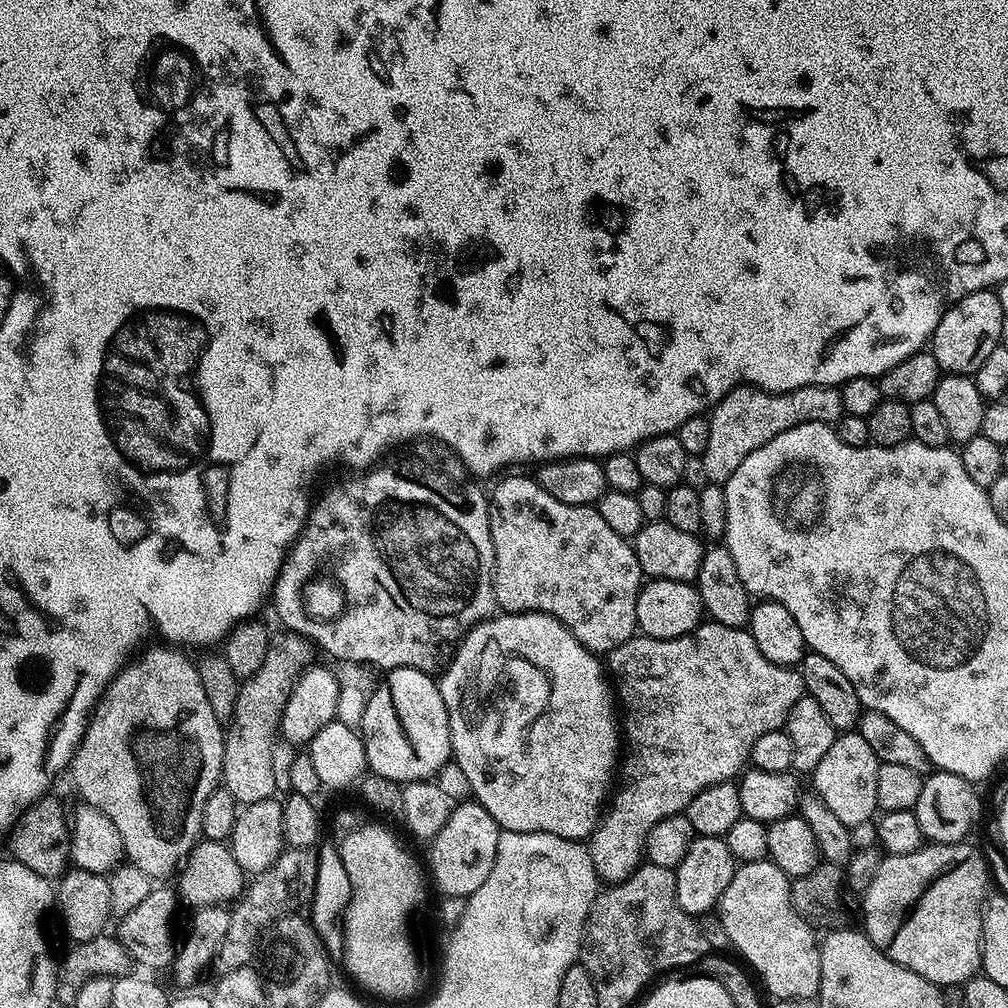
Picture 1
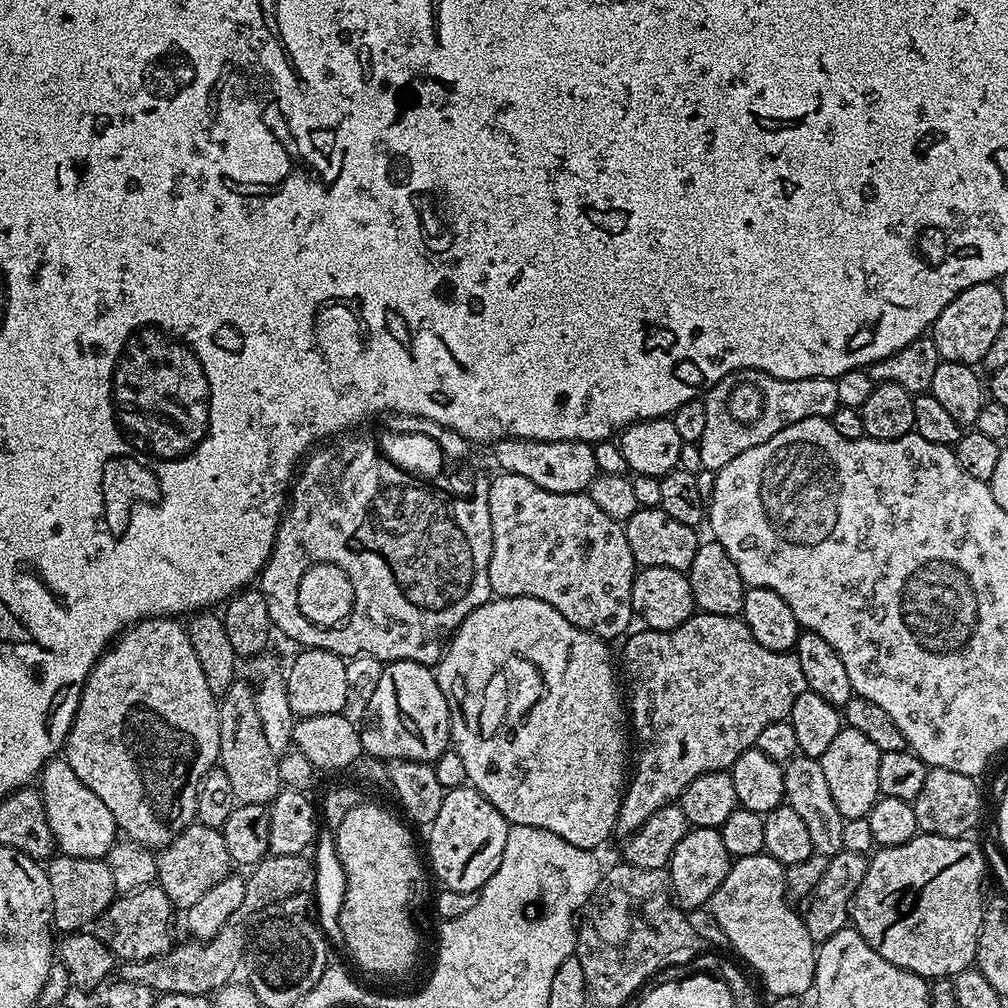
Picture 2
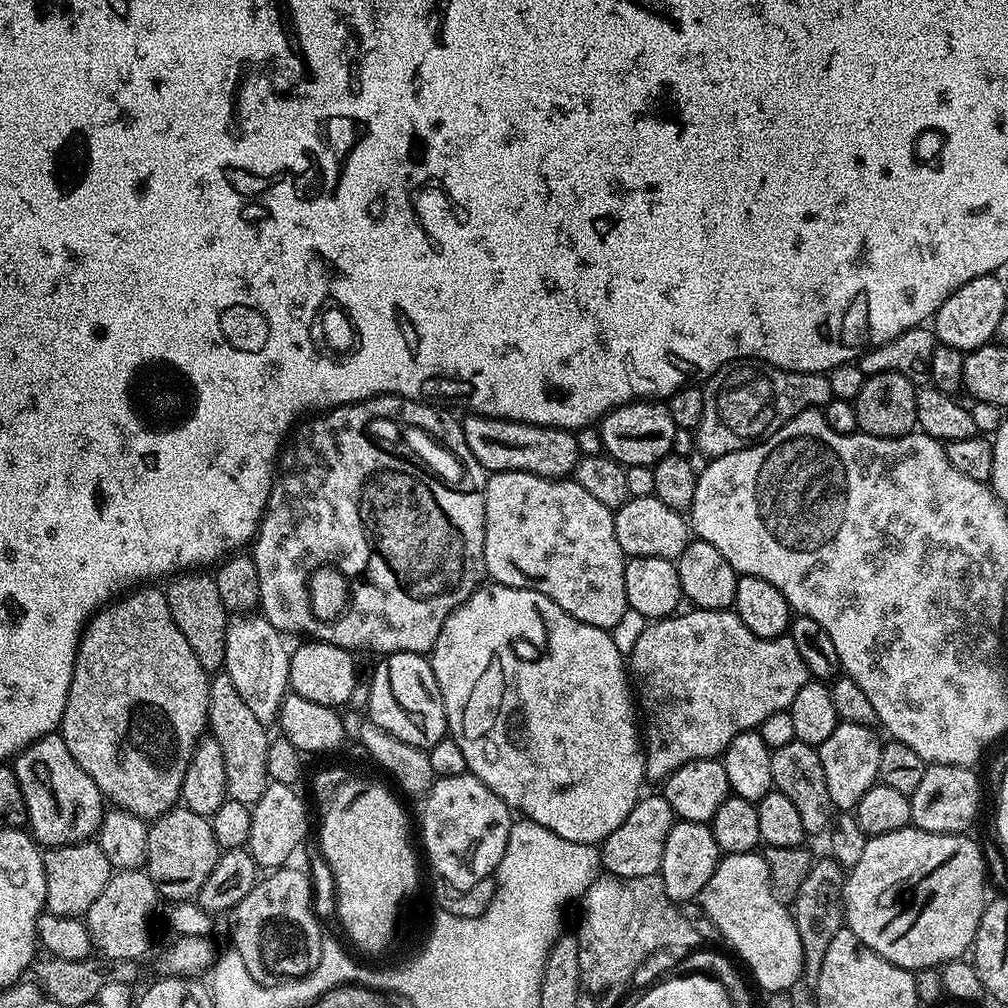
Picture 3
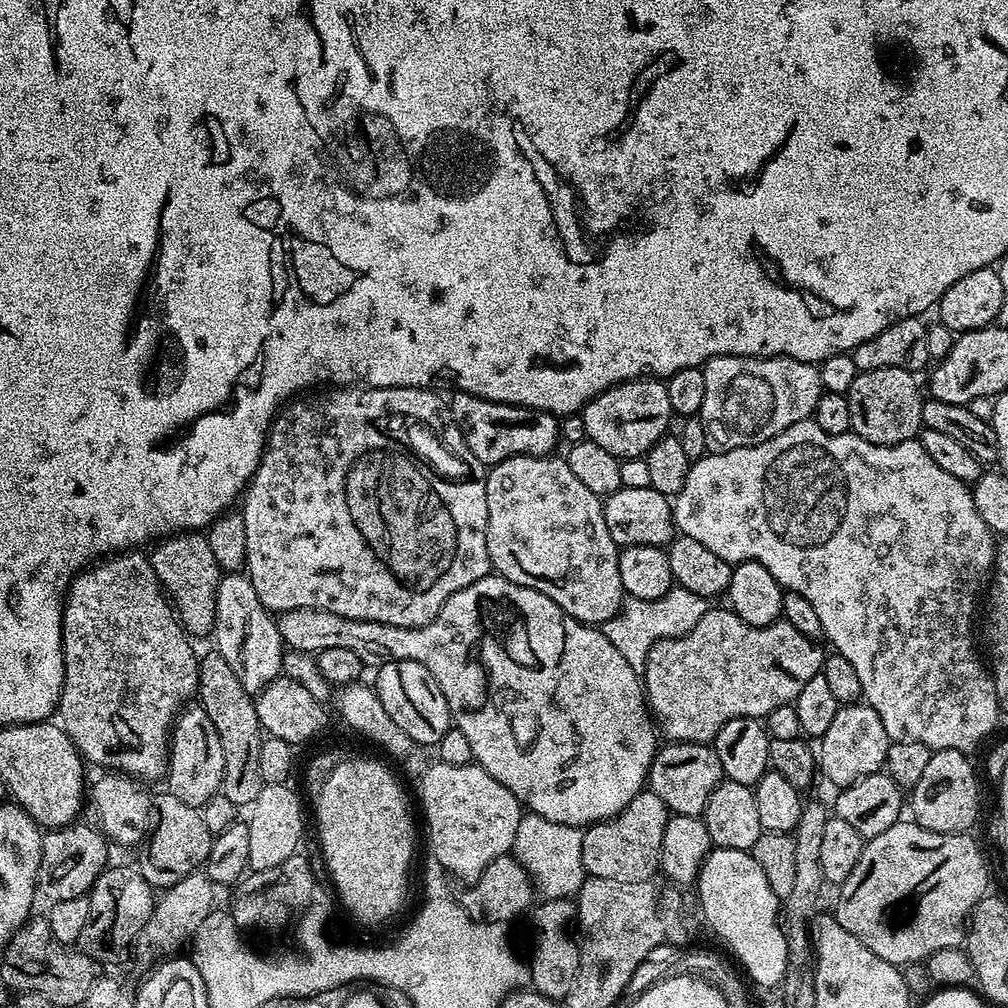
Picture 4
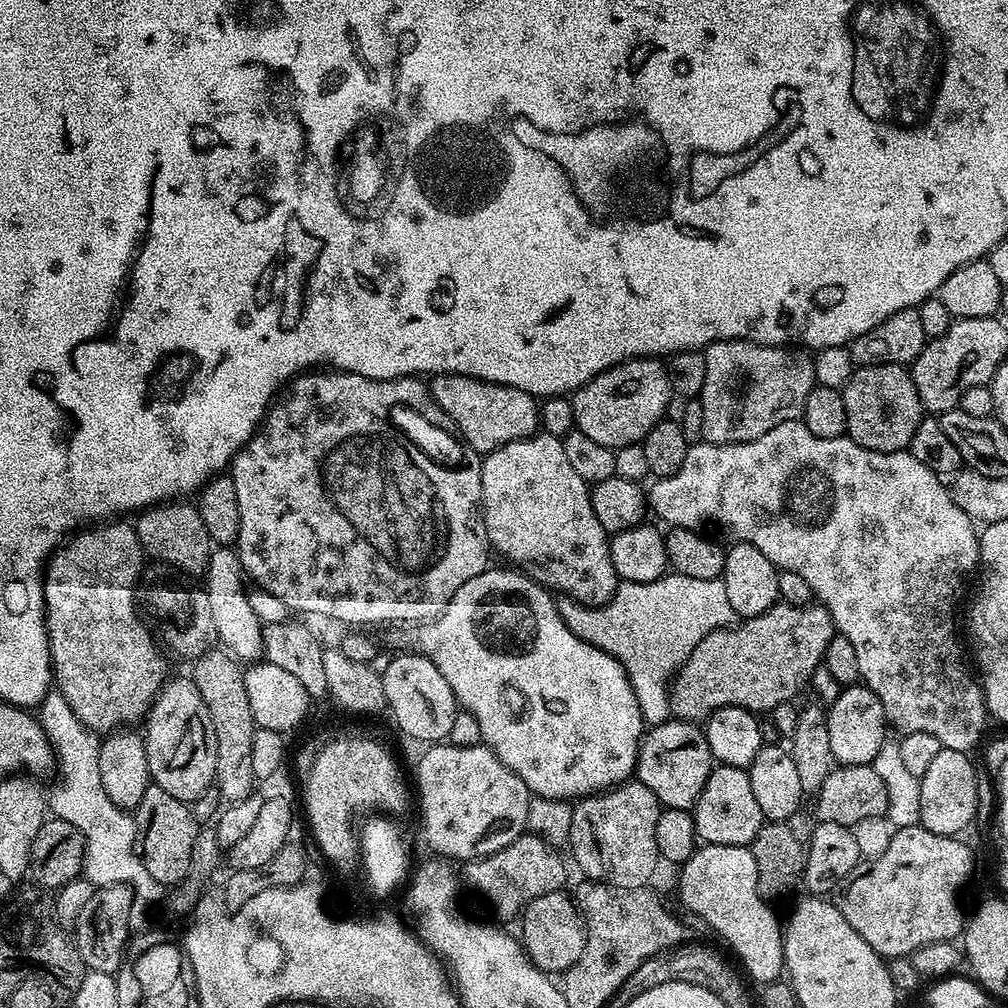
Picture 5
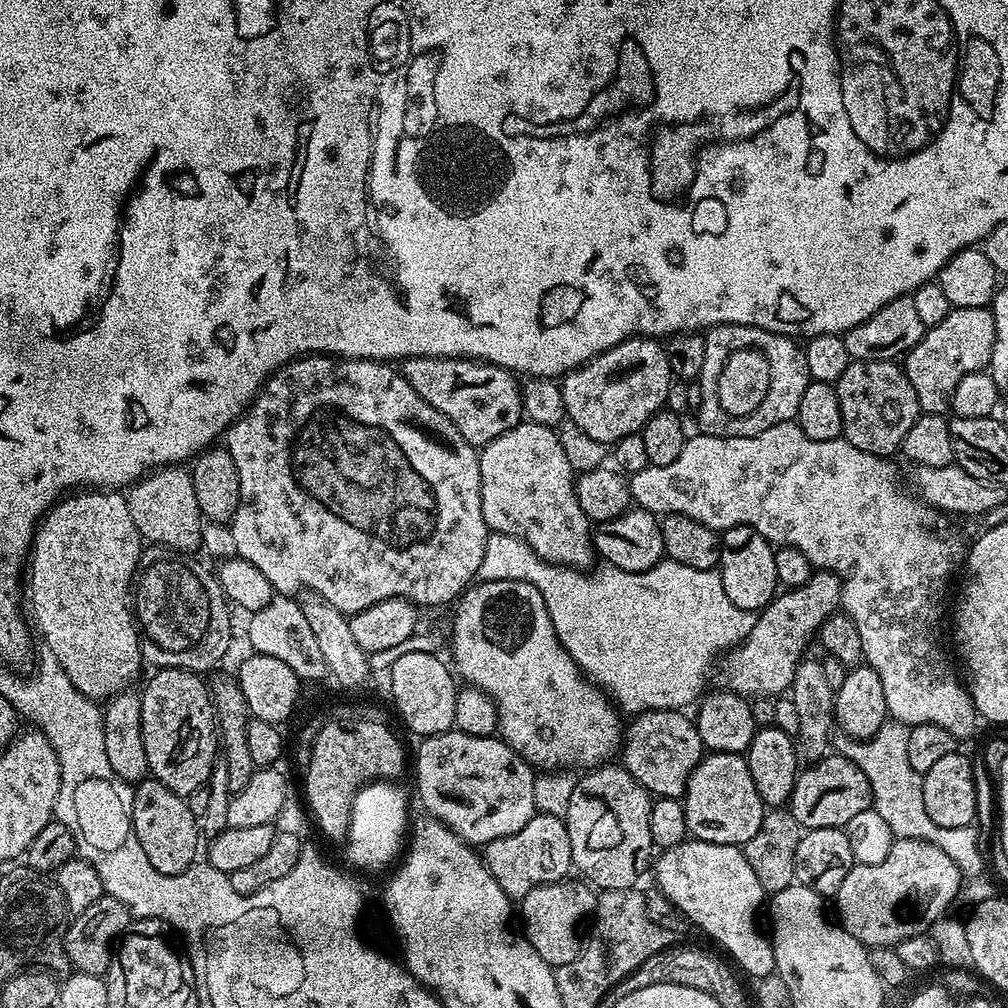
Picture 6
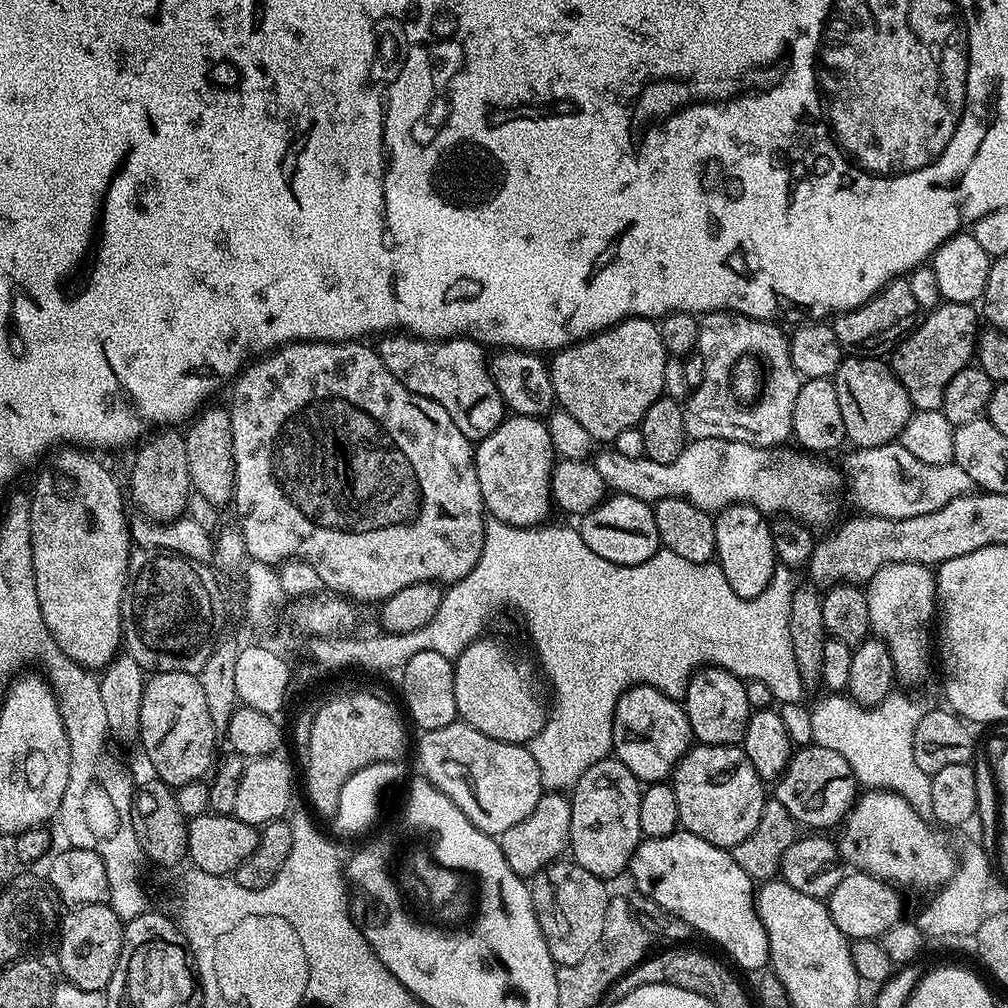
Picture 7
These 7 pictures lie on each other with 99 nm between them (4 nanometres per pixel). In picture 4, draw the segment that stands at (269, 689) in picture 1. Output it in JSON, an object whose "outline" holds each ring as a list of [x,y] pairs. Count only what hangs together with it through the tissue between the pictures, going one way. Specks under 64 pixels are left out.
{"outline":[[[210,650],[205,656],[203,653],[199,661],[196,687],[198,704],[206,710],[206,714],[210,714],[210,722],[214,722],[214,730],[218,730],[222,754],[226,758],[220,792],[238,806],[251,806],[262,787],[258,774],[258,746],[262,739],[262,729],[258,722],[256,701],[252,694],[243,689],[237,675],[217,650]]]}

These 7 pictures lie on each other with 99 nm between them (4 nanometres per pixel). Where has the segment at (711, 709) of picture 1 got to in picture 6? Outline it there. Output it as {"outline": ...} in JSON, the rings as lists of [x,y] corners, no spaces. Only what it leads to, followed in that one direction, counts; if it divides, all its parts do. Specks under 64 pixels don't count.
{"outline":[[[816,570],[806,586],[781,591],[773,598],[757,615],[747,638],[727,653],[723,687],[745,698],[776,698],[787,693],[792,687],[794,670],[805,659],[808,643],[817,639],[820,628],[840,608],[841,583],[836,573]]]}

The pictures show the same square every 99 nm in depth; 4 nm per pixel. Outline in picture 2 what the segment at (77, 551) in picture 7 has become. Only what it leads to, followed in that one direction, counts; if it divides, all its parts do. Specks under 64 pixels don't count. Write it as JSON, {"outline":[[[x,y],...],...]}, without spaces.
{"outline":[[[145,618],[133,624],[131,628],[124,629],[106,651],[96,659],[96,664],[90,670],[90,674],[84,683],[84,689],[78,702],[76,717],[72,719],[72,725],[68,731],[68,739],[62,745],[63,759],[67,760],[70,770],[82,778],[102,803],[106,805],[110,814],[114,814],[114,822],[117,829],[122,830],[123,835],[135,844],[143,848],[159,850],[170,843],[183,828],[188,827],[196,819],[196,795],[198,786],[204,775],[214,767],[220,758],[220,705],[218,698],[211,692],[206,684],[206,677],[202,674],[201,663],[194,654],[194,647],[190,644],[185,625],[176,618]]]}

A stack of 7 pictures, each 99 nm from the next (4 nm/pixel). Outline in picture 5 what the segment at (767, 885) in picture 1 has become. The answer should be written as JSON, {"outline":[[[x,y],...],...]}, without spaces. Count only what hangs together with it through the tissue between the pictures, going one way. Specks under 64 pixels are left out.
{"outline":[[[704,844],[697,847],[692,856],[679,869],[680,900],[696,916],[701,916],[730,947],[736,951],[744,968],[760,980],[761,985],[770,984],[781,979],[784,972],[784,938],[782,924],[771,912],[769,901],[760,894],[758,886],[758,866],[754,866],[751,847],[722,846],[721,844]]]}

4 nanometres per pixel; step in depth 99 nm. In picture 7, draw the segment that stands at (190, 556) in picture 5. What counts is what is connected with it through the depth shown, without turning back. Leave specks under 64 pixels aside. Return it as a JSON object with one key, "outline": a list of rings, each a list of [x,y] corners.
{"outline":[[[168,426],[155,431],[141,446],[132,466],[131,488],[128,489],[131,503],[133,500],[143,517],[155,522],[171,522],[187,511],[188,497],[192,491],[184,435],[179,429]]]}

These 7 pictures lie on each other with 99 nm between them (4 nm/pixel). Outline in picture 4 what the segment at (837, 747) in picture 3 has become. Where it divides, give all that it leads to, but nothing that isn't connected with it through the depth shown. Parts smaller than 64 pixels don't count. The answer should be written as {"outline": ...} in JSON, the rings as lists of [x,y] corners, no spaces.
{"outline":[[[867,702],[845,704],[834,714],[834,722],[830,722],[830,730],[819,737],[818,772],[837,789],[858,782],[858,778],[866,778],[870,774],[881,771],[886,762],[889,746],[886,726],[882,726],[882,718]]]}

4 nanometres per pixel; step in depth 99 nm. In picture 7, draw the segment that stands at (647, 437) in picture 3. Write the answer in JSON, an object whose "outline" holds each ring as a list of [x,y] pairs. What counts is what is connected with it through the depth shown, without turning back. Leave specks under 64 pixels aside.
{"outline":[[[630,316],[551,357],[556,404],[574,414],[593,441],[614,442],[622,430],[637,427],[646,410],[665,395],[668,358],[659,323],[643,316]]]}

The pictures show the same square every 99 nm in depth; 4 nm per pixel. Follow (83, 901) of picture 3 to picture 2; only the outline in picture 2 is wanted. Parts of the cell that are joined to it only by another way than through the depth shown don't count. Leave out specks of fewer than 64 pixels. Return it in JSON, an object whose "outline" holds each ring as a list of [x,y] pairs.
{"outline":[[[56,854],[47,861],[46,871],[50,878],[52,895],[51,923],[60,934],[71,934],[87,929],[101,919],[118,893],[114,886],[114,874],[110,874],[107,859],[74,858]]]}

